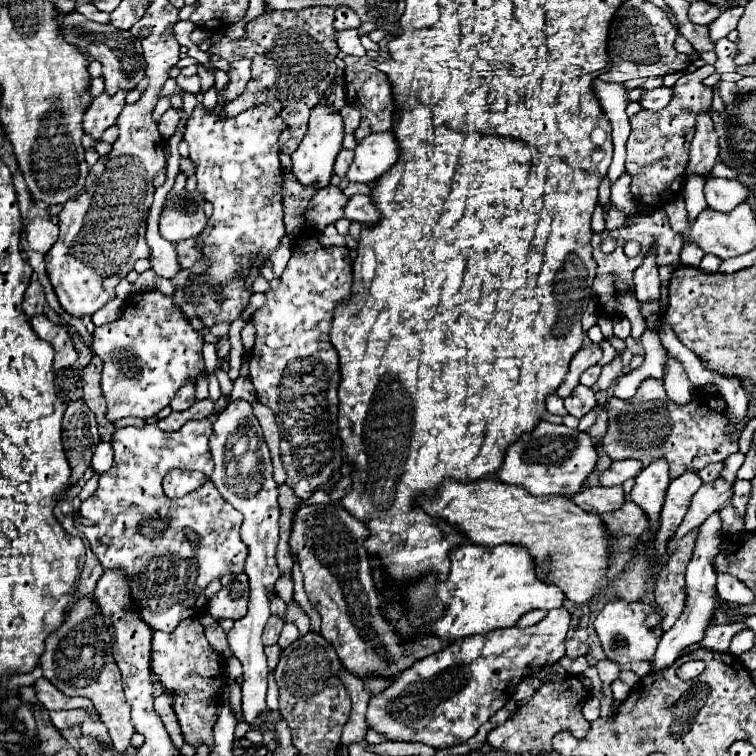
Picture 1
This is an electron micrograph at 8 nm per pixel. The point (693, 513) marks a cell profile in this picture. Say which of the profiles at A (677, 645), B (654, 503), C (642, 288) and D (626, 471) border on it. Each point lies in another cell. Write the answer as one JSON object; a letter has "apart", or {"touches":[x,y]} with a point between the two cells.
{"A":{"touches":[706,518]},"B":"apart","C":"apart","D":"apart"}

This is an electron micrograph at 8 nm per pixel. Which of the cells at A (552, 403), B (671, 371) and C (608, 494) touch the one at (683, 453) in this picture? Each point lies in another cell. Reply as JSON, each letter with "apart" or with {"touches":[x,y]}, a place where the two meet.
{"A":"apart","B":{"touches":[672,400]},"C":"apart"}

